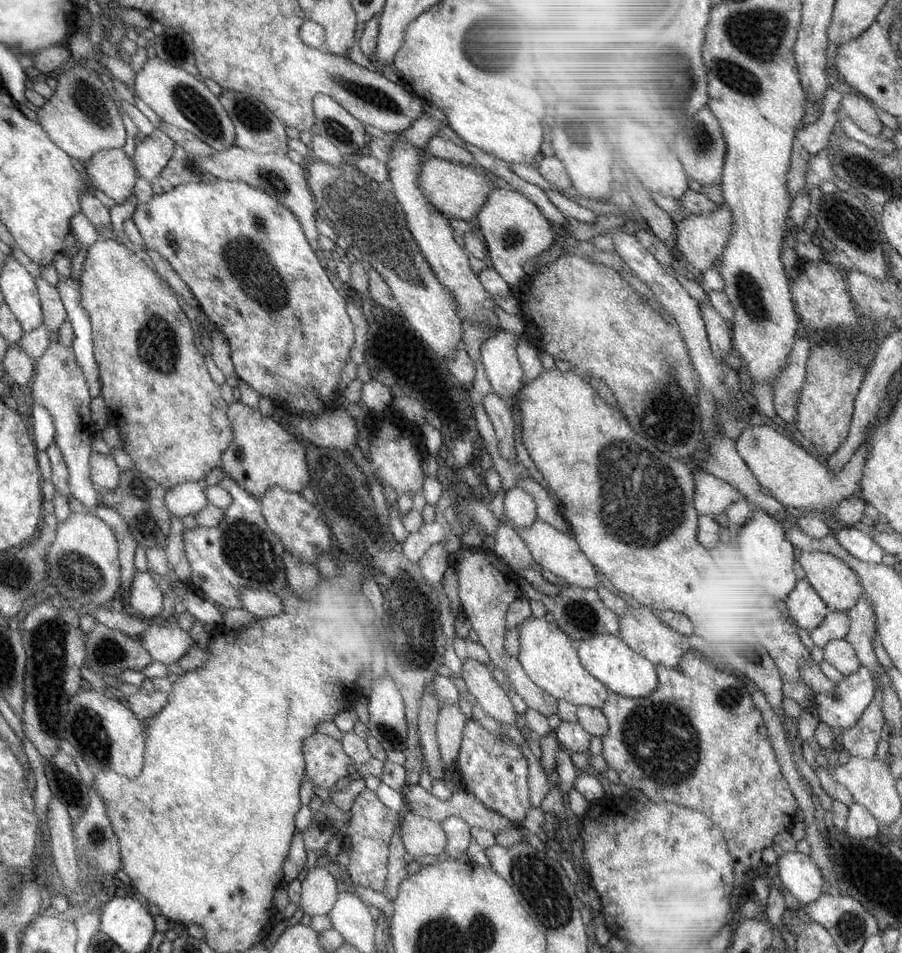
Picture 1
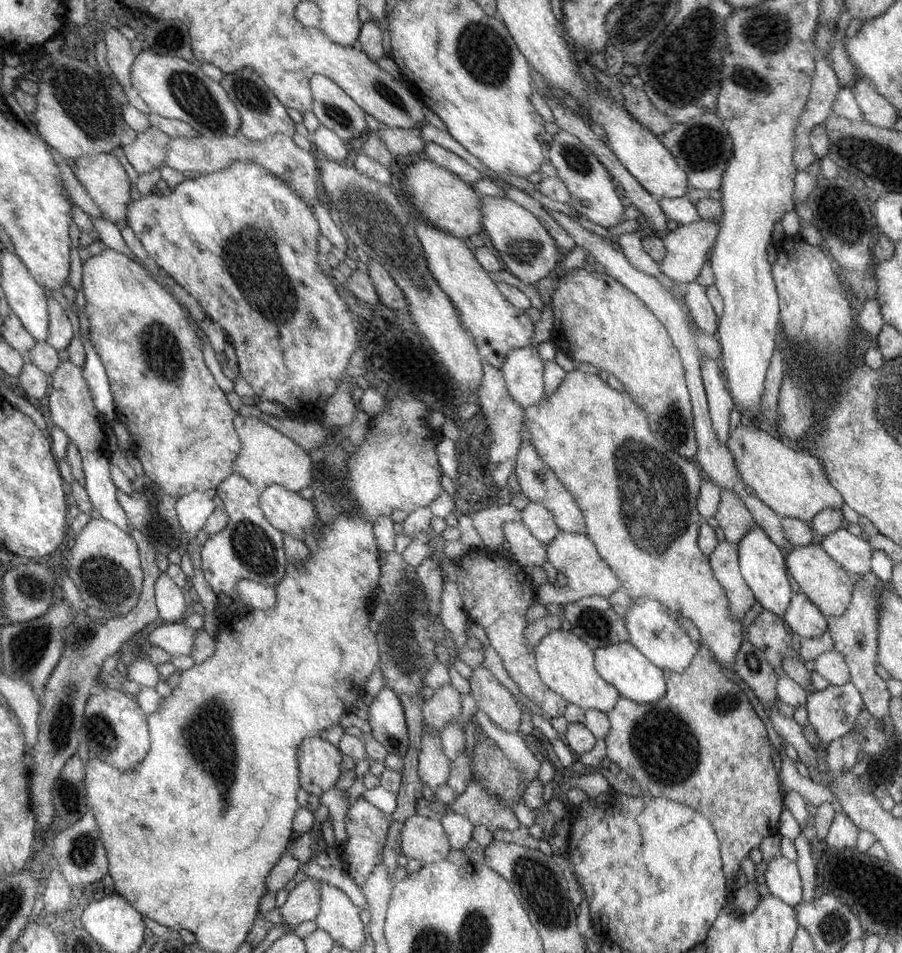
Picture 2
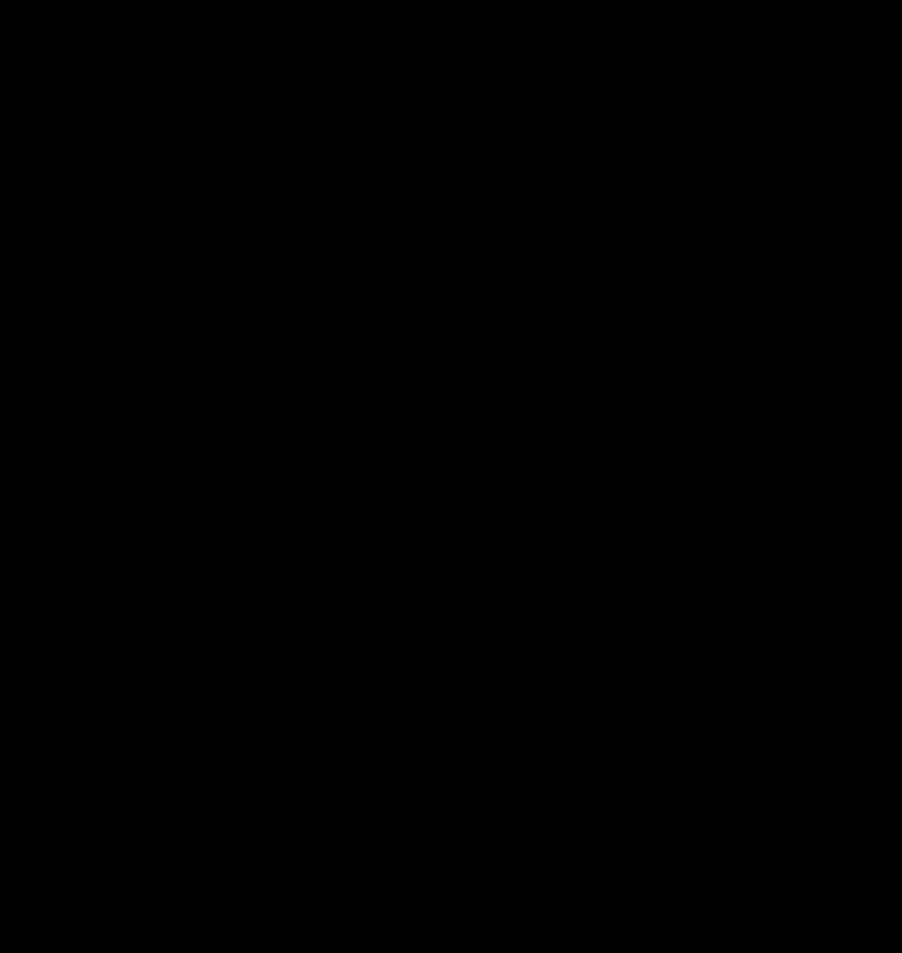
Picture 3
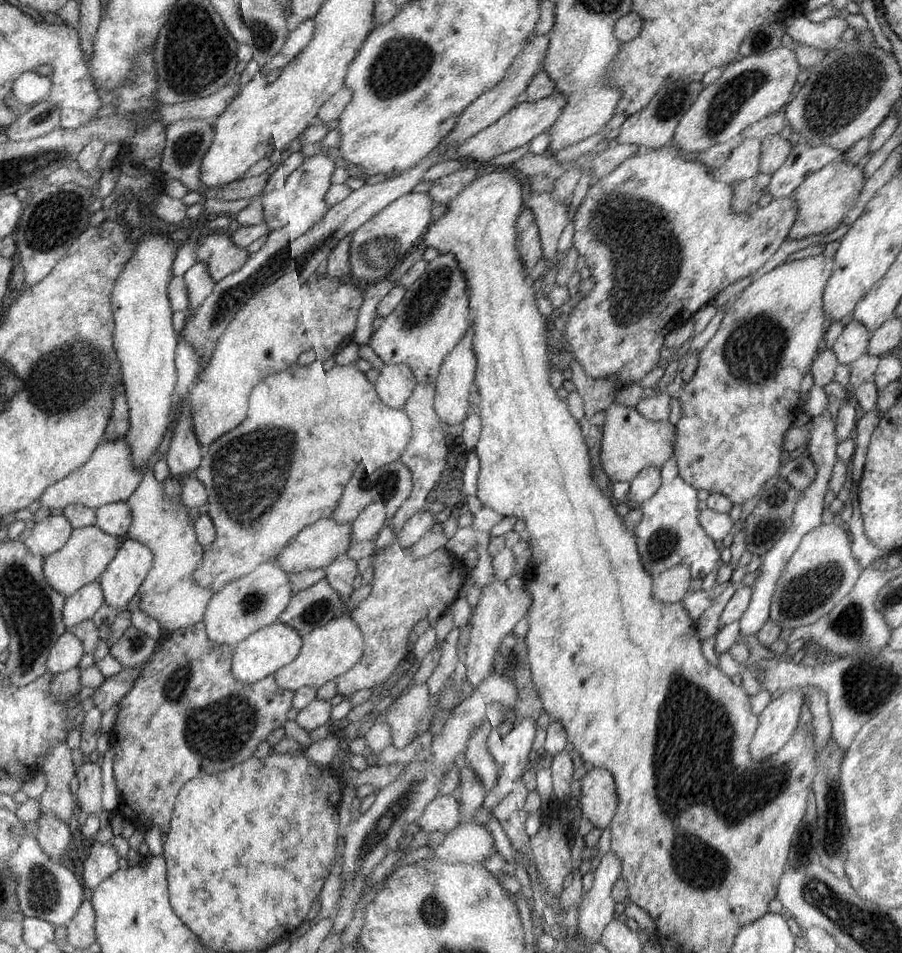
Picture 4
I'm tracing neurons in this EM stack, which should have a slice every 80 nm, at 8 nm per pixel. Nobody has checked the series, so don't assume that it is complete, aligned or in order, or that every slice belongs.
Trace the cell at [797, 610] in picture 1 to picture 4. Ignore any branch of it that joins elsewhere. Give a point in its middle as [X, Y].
[80, 607]

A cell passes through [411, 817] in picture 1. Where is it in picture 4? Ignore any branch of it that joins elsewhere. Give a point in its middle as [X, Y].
[472, 842]

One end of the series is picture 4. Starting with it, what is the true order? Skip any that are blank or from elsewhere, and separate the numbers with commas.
4, 2, 1

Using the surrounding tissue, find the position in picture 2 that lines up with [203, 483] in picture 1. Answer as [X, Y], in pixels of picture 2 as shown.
[216, 490]

